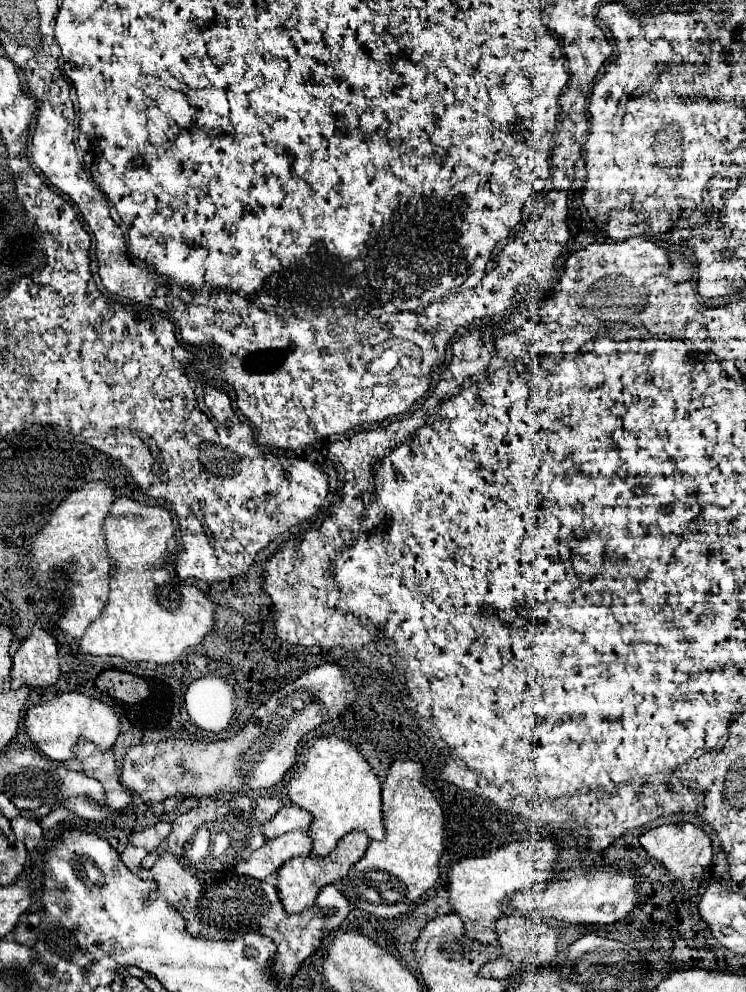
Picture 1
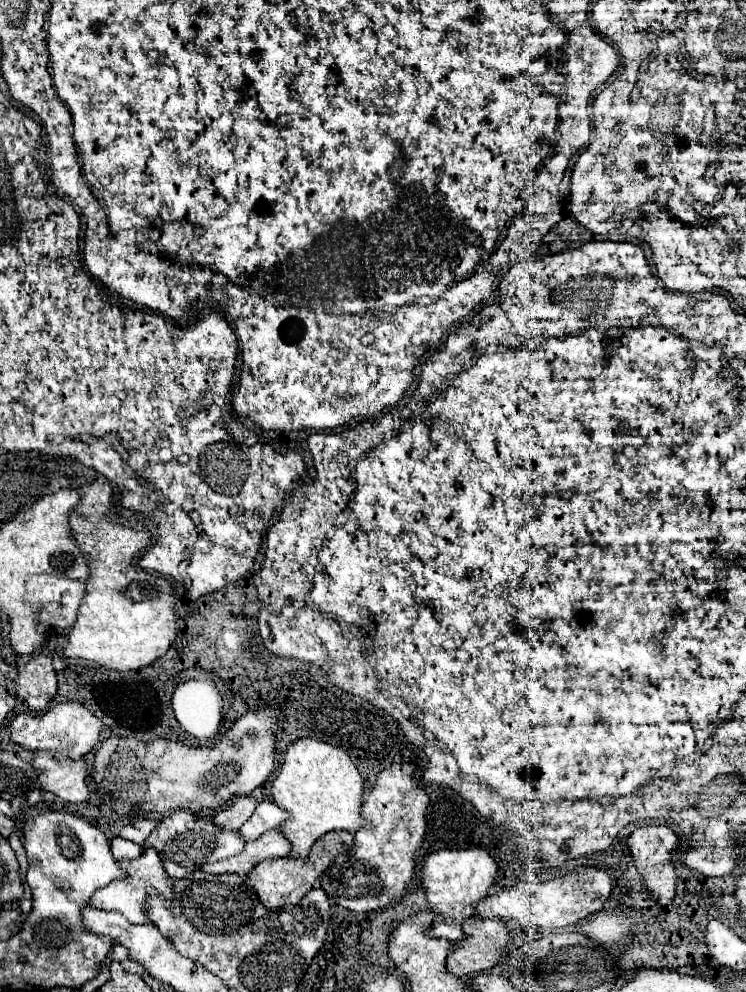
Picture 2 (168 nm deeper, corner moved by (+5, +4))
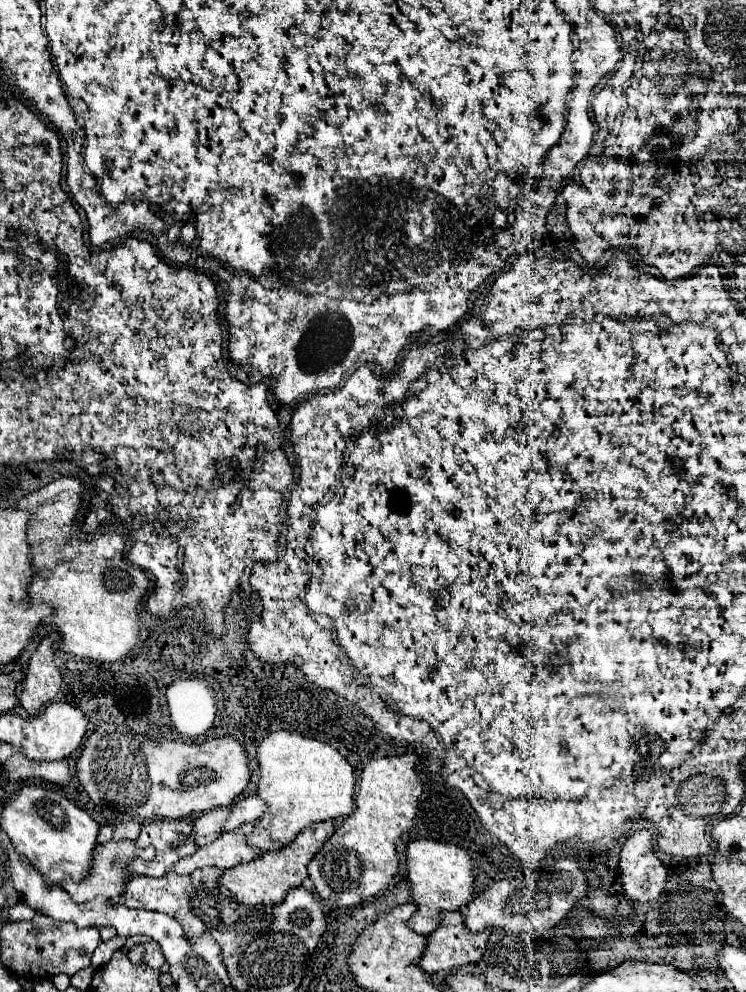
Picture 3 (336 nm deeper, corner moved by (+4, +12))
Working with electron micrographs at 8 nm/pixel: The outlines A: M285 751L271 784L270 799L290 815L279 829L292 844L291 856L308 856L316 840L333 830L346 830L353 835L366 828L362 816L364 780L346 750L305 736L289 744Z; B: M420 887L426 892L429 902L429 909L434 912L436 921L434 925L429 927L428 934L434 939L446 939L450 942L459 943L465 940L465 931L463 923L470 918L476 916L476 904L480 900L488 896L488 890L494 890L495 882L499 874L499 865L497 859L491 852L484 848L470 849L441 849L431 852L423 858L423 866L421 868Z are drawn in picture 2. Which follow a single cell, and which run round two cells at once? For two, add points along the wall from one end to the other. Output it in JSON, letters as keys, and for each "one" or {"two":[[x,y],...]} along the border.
{"A":"one","B":"one"}

